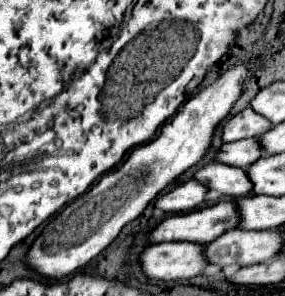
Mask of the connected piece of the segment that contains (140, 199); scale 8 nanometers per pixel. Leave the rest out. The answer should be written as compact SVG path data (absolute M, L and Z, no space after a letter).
M235 64L217 82L193 96L161 128L157 138L137 146L117 170L101 176L89 192L73 200L55 218L51 218L27 250L25 264L49 280L61 280L105 250L117 238L121 228L135 220L169 182L203 158L217 124L229 114L233 102L243 90L241 82L249 74L251 70L245 64Z

